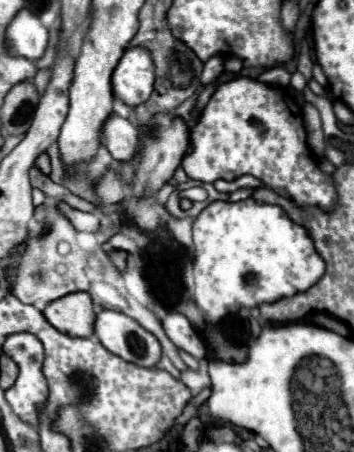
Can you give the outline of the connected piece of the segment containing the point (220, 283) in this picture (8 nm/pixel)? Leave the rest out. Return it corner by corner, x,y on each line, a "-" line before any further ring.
254,198
240,202
210,202
194,220
194,248
196,258
192,266
193,274
184,274
184,283
190,294
193,290
194,300
206,312
210,324
216,324
228,312
238,312
238,308
254,308
294,296
298,292
306,292
324,276
326,270
326,264
316,252
308,230
292,222
280,206
258,204

